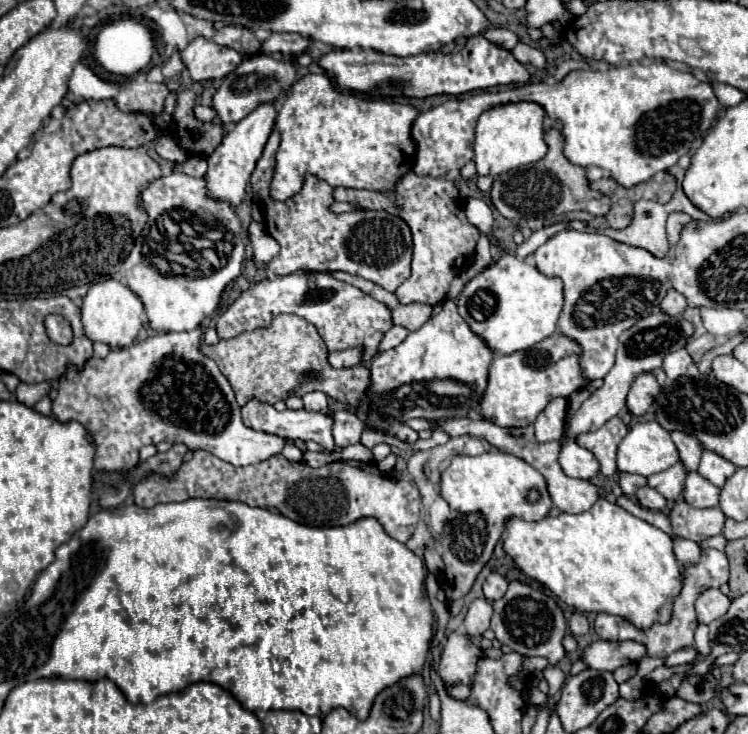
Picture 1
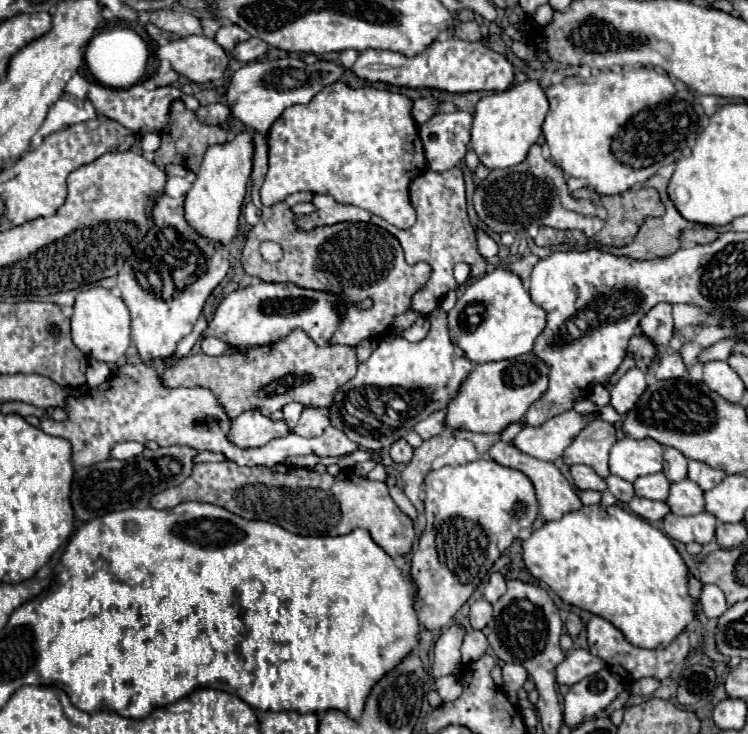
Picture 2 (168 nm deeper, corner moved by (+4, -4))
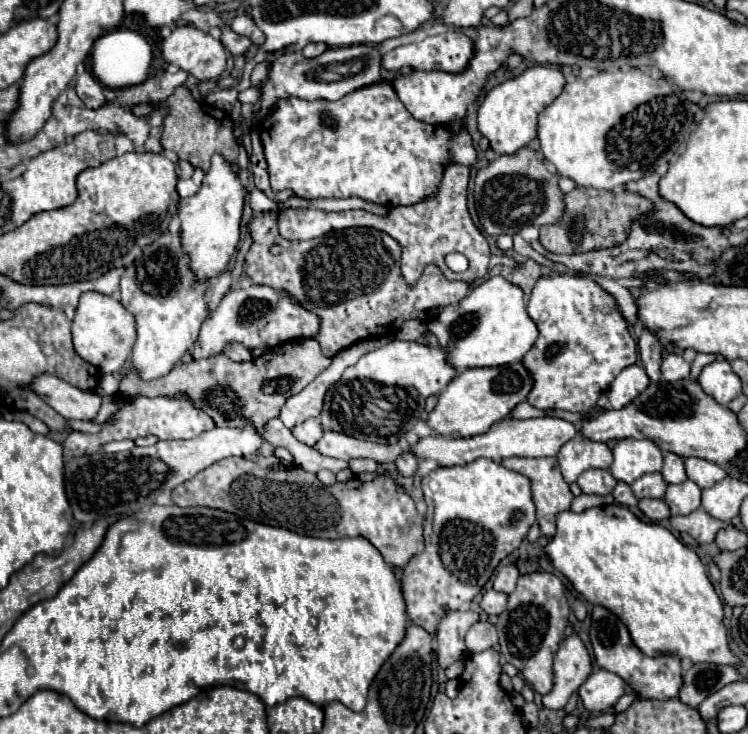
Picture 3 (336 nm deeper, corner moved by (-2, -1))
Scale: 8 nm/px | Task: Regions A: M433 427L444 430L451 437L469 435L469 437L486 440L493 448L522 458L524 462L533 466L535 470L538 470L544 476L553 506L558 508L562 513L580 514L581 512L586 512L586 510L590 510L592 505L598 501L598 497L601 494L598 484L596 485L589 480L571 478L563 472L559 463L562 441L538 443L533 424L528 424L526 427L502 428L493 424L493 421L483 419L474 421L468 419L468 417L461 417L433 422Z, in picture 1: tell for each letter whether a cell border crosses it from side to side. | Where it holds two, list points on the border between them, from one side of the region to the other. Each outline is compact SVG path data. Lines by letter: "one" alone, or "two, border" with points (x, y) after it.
A: one

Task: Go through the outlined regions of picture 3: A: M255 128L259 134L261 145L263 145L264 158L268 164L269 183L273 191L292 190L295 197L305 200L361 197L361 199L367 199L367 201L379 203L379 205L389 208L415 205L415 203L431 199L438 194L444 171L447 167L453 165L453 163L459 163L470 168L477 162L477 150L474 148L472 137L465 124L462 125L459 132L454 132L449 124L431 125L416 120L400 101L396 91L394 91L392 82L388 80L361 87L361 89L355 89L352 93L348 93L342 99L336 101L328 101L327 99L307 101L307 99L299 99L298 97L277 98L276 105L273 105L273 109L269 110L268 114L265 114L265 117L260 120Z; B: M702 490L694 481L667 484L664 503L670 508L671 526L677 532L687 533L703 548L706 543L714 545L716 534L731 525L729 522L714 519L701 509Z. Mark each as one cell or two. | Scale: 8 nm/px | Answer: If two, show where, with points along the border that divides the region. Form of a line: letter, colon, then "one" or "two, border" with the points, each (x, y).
A: one
B: two, border (700, 508), (698, 507), (687, 514), (671, 516)

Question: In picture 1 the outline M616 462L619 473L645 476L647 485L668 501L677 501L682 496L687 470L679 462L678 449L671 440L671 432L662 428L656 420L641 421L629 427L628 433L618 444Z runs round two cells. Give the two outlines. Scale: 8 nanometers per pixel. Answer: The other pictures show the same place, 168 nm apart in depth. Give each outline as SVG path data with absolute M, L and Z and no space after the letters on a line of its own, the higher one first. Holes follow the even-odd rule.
M650 419L629 427L628 433L618 444L616 462L619 473L639 474L648 478L651 474L663 472L678 463L679 454L674 441L671 440L671 432L662 428L656 420Z
M678 462L663 472L651 474L647 478L647 485L657 490L668 501L677 501L684 491L687 470Z

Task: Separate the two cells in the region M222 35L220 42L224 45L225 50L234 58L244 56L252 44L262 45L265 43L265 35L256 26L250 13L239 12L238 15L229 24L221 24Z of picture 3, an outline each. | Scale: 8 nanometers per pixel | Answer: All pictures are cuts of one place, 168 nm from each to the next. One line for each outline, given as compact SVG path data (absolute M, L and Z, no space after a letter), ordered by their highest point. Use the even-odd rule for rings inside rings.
M239 12L229 24L232 31L248 37L254 45L262 45L262 43L265 43L265 35L260 31L259 27L256 26L250 13L246 12L246 15L243 15L243 12Z
M221 24L222 35L220 35L220 42L224 45L225 50L229 54L231 54L234 58L244 56L245 53L249 50L250 46L252 46L252 42L248 37L239 35L235 31L232 31L230 28L230 24Z

